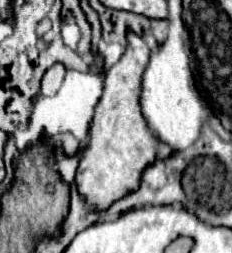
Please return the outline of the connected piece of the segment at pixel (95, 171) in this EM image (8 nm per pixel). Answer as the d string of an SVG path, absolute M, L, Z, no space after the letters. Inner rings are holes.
M133 32L127 34L127 40L129 46L125 54L105 76L105 90L95 108L95 118L89 128L89 144L81 154L81 162L75 176L79 194L97 210L107 210L109 204L139 190L145 168L155 160L167 160L173 154L173 148L161 144L151 134L139 108L141 76L149 62L151 50L147 42Z

